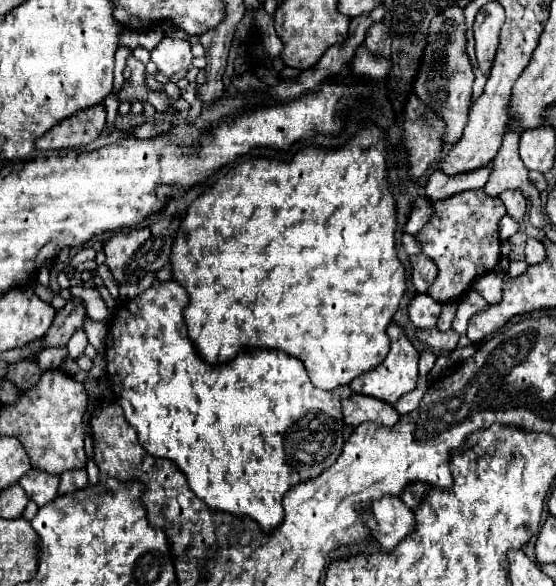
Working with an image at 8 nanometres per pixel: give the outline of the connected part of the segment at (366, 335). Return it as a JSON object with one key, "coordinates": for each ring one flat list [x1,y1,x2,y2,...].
{"coordinates":[[364,121,358,133,344,145,336,149,308,145,302,147,290,161,276,161,266,157,252,157,230,169,222,175,212,187,208,187,186,211,186,217,178,229,174,247,172,247,172,271,174,279,186,287,190,295,190,305,184,311,184,319,188,325,188,335,202,355,204,361,210,365,230,361,240,349,276,349,290,353,304,361,310,379,320,389,334,389,338,385,350,383,354,377,362,375,368,369,380,365,390,349,388,339,388,325,400,305,400,299,406,293,406,267,398,259,396,253,396,199,390,193,388,183,388,137,372,121]]}

